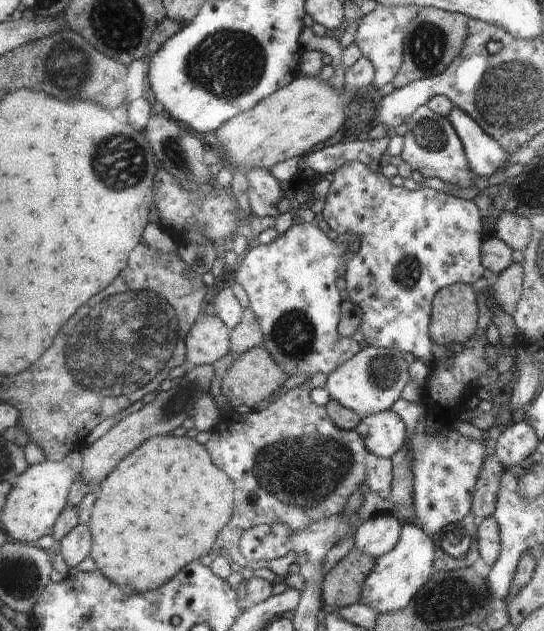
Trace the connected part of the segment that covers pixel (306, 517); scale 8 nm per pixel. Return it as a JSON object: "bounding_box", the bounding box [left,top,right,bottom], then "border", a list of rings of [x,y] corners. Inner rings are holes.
{"bounding_box":[205,385,392,576],"border":[[[301,385],[298,388],[294,388],[293,390],[288,390],[285,394],[281,395],[276,399],[275,402],[271,402],[268,408],[264,408],[262,411],[252,411],[252,410],[244,410],[244,411],[232,411],[227,414],[222,414],[219,422],[212,428],[212,436],[210,436],[210,440],[205,445],[209,450],[210,458],[212,463],[223,472],[226,472],[226,475],[232,480],[232,484],[234,486],[234,501],[233,501],[233,510],[232,517],[228,520],[228,523],[220,532],[218,532],[218,536],[216,536],[216,548],[218,549],[218,553],[224,553],[231,561],[244,568],[251,568],[256,571],[257,569],[267,568],[268,570],[274,570],[274,574],[278,576],[284,576],[287,572],[289,572],[290,565],[293,563],[297,563],[296,558],[290,558],[290,556],[283,556],[283,558],[278,558],[276,562],[265,562],[265,561],[249,561],[245,558],[244,555],[241,554],[240,550],[240,539],[246,534],[251,528],[256,527],[257,525],[262,524],[284,524],[290,530],[304,530],[308,528],[308,526],[313,525],[314,522],[322,522],[325,521],[326,518],[332,518],[332,516],[338,516],[338,514],[342,514],[344,512],[344,506],[346,506],[346,502],[348,502],[348,496],[362,484],[362,482],[366,482],[366,485],[370,488],[370,491],[376,492],[382,498],[390,498],[390,486],[392,484],[392,462],[388,460],[388,458],[378,457],[374,455],[372,451],[369,451],[366,446],[364,446],[365,442],[361,438],[360,435],[356,433],[356,429],[353,430],[343,430],[341,427],[338,427],[336,423],[333,422],[332,419],[329,418],[329,414],[326,411],[325,406],[317,406],[310,399],[311,387],[308,385]]]}

